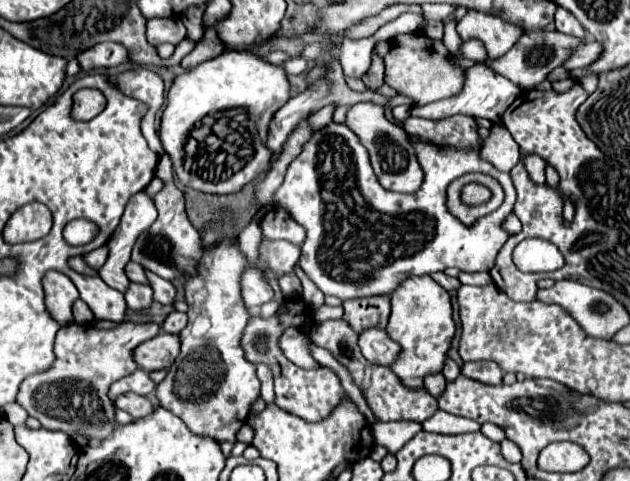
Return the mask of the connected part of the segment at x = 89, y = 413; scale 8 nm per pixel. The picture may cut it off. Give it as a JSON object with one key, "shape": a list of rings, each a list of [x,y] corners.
{"shape":[[[120,322],[112,330],[98,330],[90,324],[70,324],[56,332],[56,362],[46,374],[24,378],[16,402],[34,416],[46,430],[62,430],[70,438],[84,436],[88,444],[100,442],[116,430],[116,406],[108,398],[110,386],[136,372],[134,348],[158,334],[156,324]]]}

